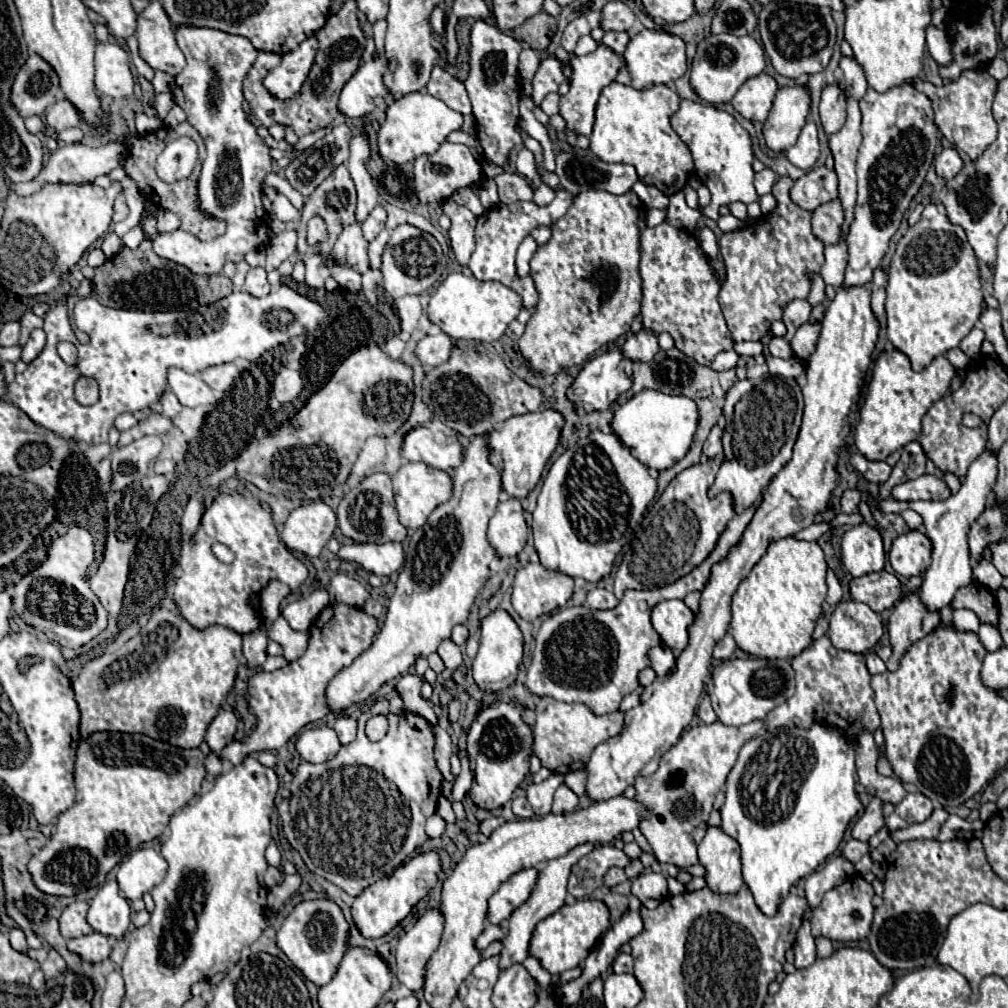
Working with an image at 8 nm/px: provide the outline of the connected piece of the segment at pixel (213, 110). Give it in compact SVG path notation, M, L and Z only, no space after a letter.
M179 27L175 35L187 65L175 77L173 99L207 145L207 157L197 181L199 209L205 215L223 221L227 229L221 237L205 243L177 229L155 239L155 253L187 267L195 275L217 275L225 263L239 263L247 251L259 249L270 240L267 211L261 203L261 183L271 171L271 157L269 147L257 135L257 129L245 113L249 105L241 93L243 79L257 59L257 49L249 39L217 29Z

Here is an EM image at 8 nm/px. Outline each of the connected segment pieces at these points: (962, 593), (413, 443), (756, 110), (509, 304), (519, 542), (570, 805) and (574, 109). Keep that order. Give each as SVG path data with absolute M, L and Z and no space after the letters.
M971 583L967 587L961 587L955 593L955 599L951 605L975 611L979 615L981 623L995 623L997 625L997 613L999 613L997 601L989 593L989 589L979 583Z
M437 419L411 429L403 439L401 455L407 461L421 461L441 471L455 469L463 461L457 433Z
M759 73L757 77L751 77L741 85L741 89L731 99L731 105L745 119L763 123L765 117L769 115L777 89L779 87L771 75Z
M449 273L435 293L429 299L429 319L439 325L445 335L451 339L471 339L471 341L499 341L505 333L507 325L519 315L521 299L505 285L497 285L497 281L477 281L473 275L465 273Z
M503 499L497 505L495 515L489 521L487 539L499 557L507 553L519 553L527 543L527 523L523 517L521 501Z
M563 783L557 791L555 791L555 803L553 803L553 813L571 813L573 809L577 809L577 795Z
M599 45L597 51L593 51L585 57L575 57L575 55L571 57L571 67L573 67L571 87L569 87L569 93L561 97L561 111L559 111L567 123L565 131L557 133L557 137L561 141L567 139L567 131L575 131L577 135L591 135L593 121L595 121L595 103L599 99L599 93L603 87L607 87L609 83L615 81L615 75L621 65L623 65L623 57L603 45Z

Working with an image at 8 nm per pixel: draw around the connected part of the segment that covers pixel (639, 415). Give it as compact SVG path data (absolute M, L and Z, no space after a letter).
M645 389L615 411L611 429L645 467L665 471L673 467L675 461L683 459L693 443L697 431L697 405L687 397L673 397Z

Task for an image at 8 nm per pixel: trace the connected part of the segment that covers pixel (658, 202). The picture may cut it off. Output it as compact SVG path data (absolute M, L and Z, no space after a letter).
M637 181L635 187L633 187L633 191L637 193L637 197L639 197L647 207L667 209L667 205L669 205L667 195L663 195L663 193L661 193L657 187L653 187L653 185L645 185L645 183Z

